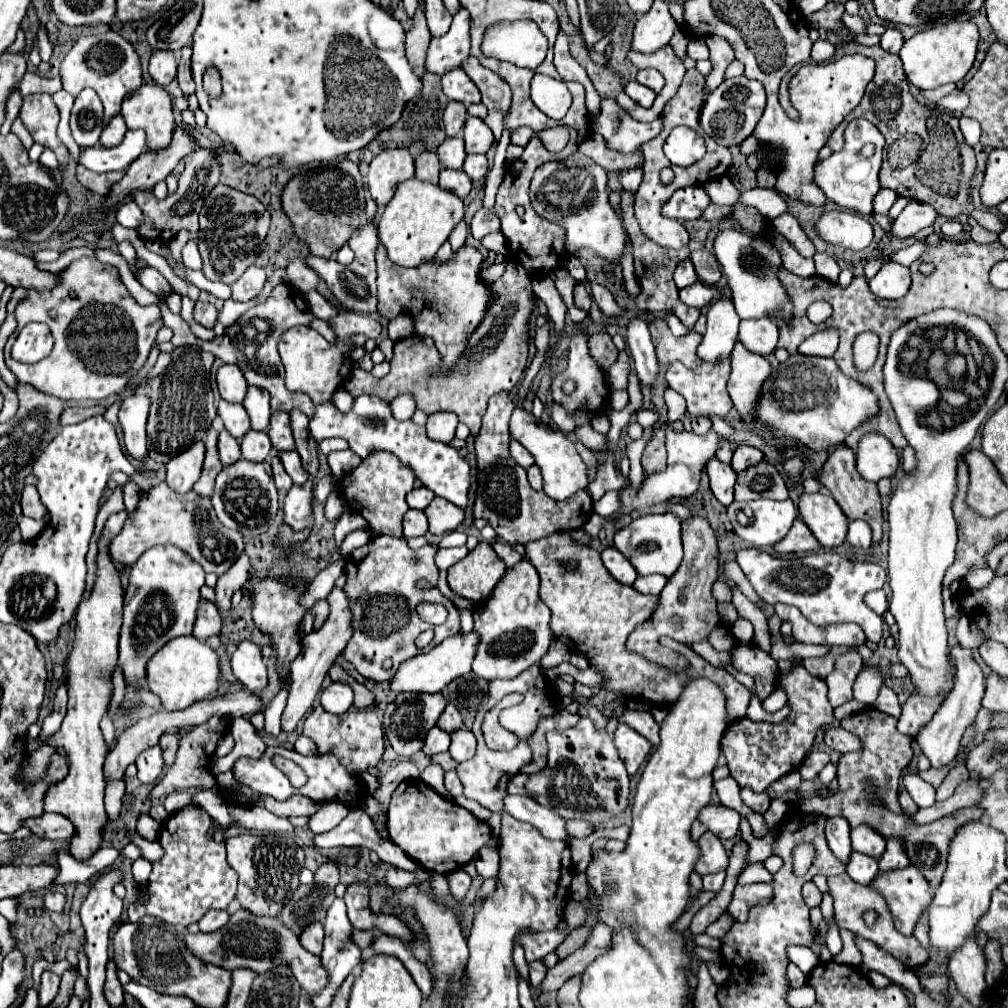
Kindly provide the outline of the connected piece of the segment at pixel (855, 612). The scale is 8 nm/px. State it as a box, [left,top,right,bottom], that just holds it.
[736,548,886,640]

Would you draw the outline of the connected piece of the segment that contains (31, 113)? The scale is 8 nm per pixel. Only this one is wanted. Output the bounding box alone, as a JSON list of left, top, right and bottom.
[20,94,68,172]

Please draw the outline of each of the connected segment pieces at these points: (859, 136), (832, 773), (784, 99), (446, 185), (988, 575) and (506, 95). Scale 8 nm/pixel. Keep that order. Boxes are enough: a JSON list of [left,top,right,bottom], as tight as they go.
[[814,118,884,216],[818,762,836,790],[779,62,808,119],[440,168,472,198],[966,568,994,590],[464,56,512,142]]

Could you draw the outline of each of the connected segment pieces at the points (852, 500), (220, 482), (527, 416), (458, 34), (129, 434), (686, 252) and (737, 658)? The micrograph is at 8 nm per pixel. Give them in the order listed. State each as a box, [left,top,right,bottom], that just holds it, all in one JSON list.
[[818,444,882,546],[212,458,278,538],[510,408,588,500],[426,8,470,76],[118,392,150,460],[622,192,700,328],[732,642,778,700]]

